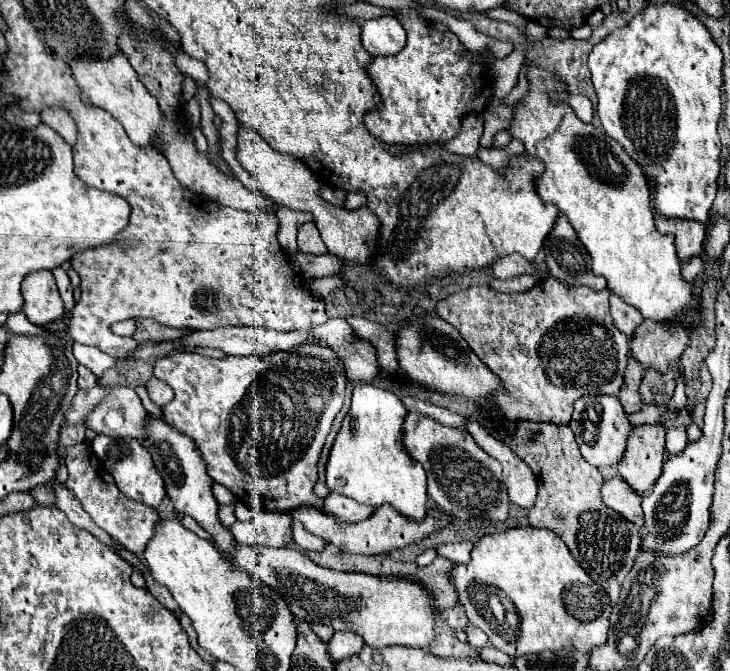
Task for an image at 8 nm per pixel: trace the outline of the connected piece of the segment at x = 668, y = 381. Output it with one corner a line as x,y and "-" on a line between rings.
673,365
673,369
669,373
653,373
653,371
645,371
643,383
641,383
641,397
643,403
655,403
655,405
667,405
673,391
675,391
675,379
677,379
677,367

